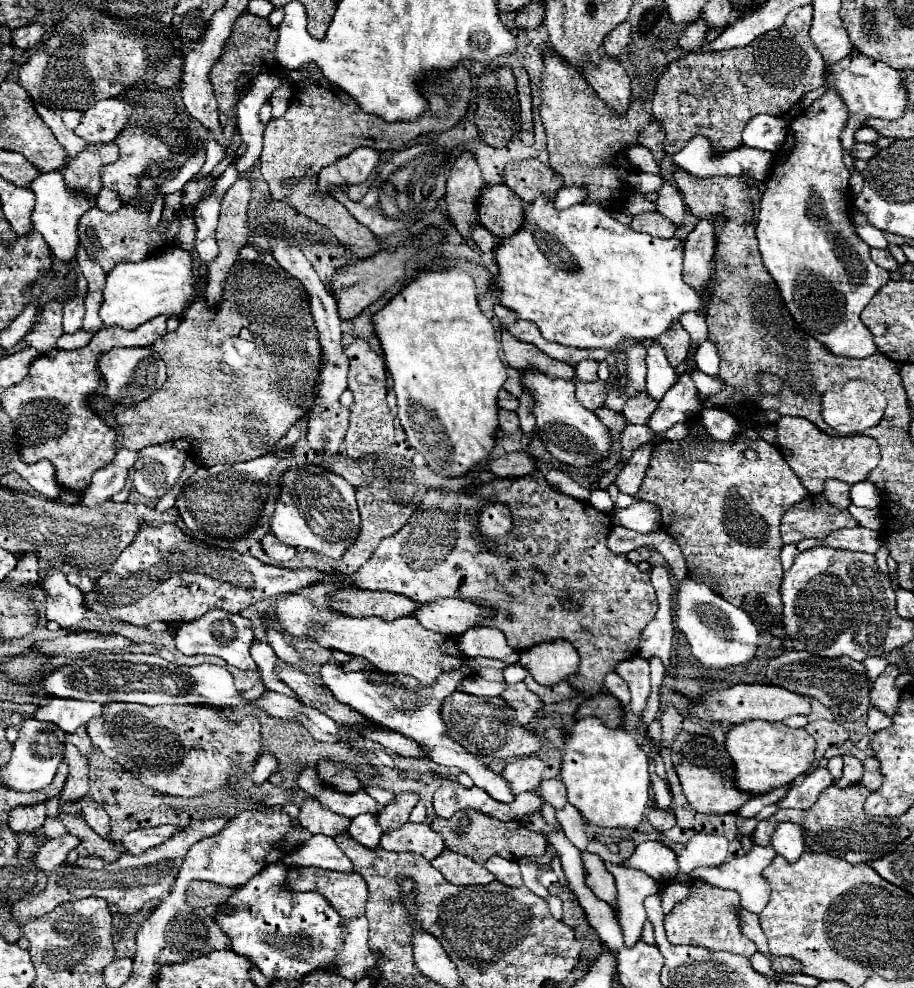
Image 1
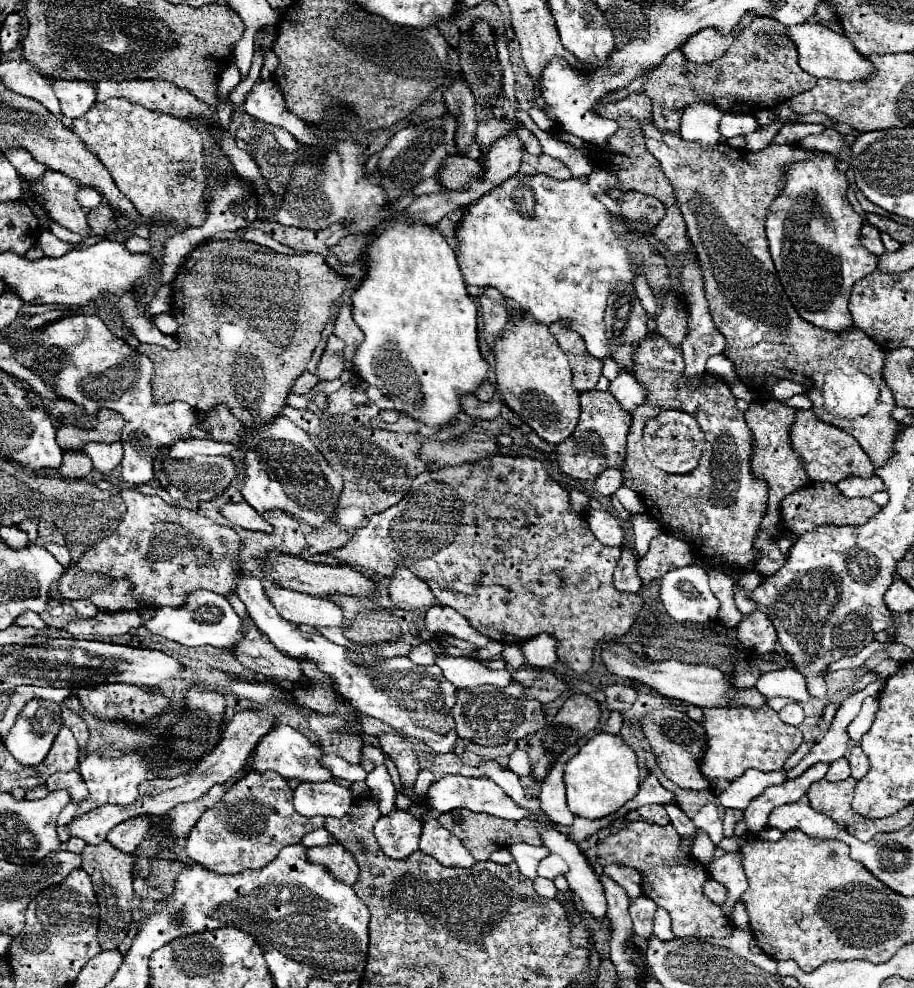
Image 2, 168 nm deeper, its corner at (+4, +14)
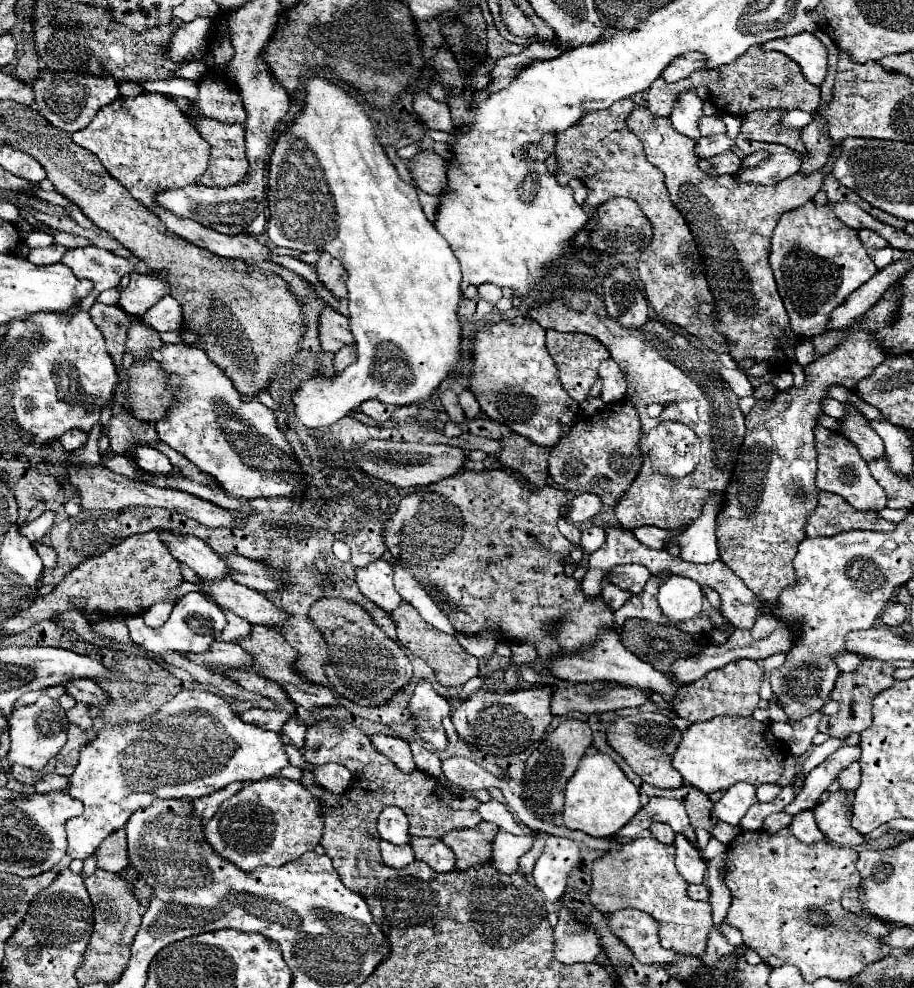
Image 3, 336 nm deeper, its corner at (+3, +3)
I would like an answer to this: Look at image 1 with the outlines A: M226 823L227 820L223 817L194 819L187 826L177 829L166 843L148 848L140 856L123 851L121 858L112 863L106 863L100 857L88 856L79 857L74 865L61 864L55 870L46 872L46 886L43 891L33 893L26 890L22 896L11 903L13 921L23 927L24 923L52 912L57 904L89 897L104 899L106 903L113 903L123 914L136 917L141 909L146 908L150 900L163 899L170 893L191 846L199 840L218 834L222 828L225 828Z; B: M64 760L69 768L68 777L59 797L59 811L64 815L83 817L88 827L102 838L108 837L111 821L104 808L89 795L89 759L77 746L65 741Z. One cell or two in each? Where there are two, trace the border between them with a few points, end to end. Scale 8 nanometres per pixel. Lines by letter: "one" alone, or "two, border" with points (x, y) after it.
A: one
B: two, border (88, 795), (83, 795), (74, 802), (68, 801), (59, 807)

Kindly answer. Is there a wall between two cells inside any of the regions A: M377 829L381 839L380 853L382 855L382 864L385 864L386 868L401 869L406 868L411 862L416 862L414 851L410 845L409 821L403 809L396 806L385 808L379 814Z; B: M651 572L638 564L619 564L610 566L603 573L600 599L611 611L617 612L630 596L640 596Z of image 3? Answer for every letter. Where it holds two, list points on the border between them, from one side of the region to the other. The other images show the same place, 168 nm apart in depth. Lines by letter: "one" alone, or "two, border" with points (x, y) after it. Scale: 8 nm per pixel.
A: two, border (381, 840), (384, 839), (397, 845), (409, 844)
B: two, border (603, 580), (605, 579), (630, 595)

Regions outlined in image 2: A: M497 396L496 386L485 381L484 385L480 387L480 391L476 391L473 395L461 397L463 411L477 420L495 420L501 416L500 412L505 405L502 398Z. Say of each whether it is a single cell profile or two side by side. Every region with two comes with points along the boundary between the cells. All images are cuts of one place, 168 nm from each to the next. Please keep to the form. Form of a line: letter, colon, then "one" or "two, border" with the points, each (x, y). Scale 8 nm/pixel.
A: two, border (472, 395), (483, 400), (497, 397)

